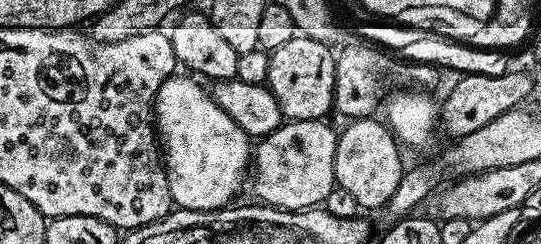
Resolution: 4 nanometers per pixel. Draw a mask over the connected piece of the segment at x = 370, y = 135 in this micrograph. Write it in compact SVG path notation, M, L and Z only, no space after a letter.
M374 116L360 117L351 119L346 122L347 125L341 129L339 133L339 142L337 143L337 155L335 156L335 184L340 189L349 191L349 195L353 195L353 199L357 199L360 210L367 209L382 210L389 203L389 199L393 196L393 191L397 191L397 183L401 183L405 172L405 164L403 165L403 157L399 154L401 150L400 142L394 133L382 120L375 121Z

